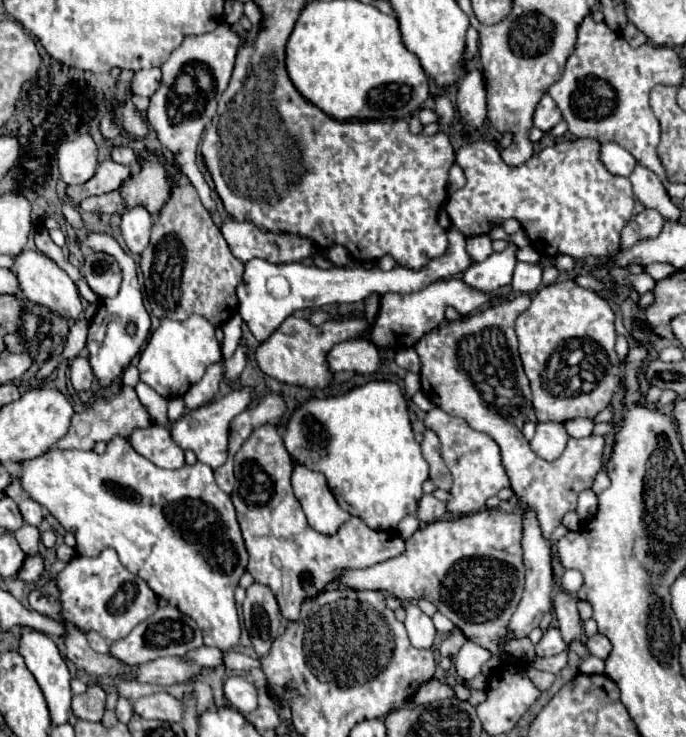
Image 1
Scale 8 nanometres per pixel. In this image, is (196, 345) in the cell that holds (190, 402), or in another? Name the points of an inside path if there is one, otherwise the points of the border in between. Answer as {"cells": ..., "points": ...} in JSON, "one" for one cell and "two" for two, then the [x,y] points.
{"cells":"two","points":[[182,397],[187,392],[189,392],[189,390],[195,384],[197,384],[197,382],[199,382],[201,378],[203,378],[209,366],[224,361]]}

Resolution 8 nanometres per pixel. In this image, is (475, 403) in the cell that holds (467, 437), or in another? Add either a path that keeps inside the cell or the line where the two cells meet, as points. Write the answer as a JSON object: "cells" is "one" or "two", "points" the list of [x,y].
{"cells":"two","points":[[435,405],[451,416],[463,418],[463,420],[466,420],[471,425],[471,428],[491,436],[500,448],[502,463],[507,475]]}

